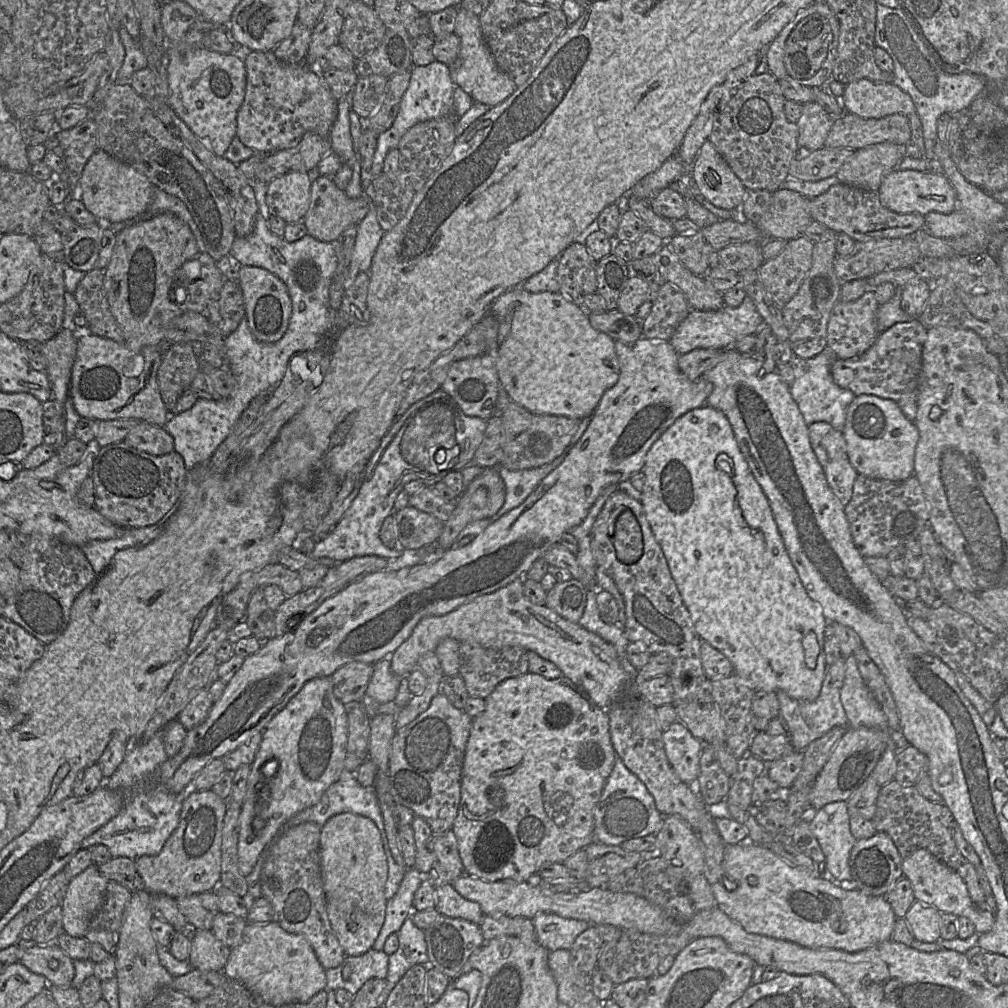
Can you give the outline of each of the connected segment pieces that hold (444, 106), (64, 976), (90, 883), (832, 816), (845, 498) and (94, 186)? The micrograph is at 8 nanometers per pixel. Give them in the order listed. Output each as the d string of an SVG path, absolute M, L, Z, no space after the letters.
M435 60L426 66L412 66L409 86L402 97L399 112L392 126L378 135L371 166L371 174L374 178L383 172L386 155L390 150L398 147L401 137L408 129L417 123L441 116L452 117L454 110L454 89L455 84L448 65Z
M57 943L23 945L19 962L46 978L48 986L70 987L75 975L73 960Z
M92 863L69 883L63 903L63 932L84 937L91 919L101 908L109 880Z
M847 802L829 803L806 819L825 856L825 869L836 881L852 880L849 859L857 839L850 830Z
M815 422L808 426L808 433L828 485L845 507L852 497L858 472L849 461L843 432L826 422Z
M98 148L87 161L77 186L77 196L100 225L139 217L146 211L153 195L154 186L146 176L101 148Z

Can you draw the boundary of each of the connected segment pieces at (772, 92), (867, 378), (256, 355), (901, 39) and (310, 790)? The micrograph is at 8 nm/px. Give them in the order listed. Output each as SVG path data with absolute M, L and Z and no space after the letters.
M770 72L753 75L734 91L729 102L713 120L708 140L747 189L774 192L789 177L790 163L798 153L798 127L787 120L784 113L785 101L779 81Z
M917 319L894 324L880 333L876 342L863 354L847 360L837 359L830 370L834 382L856 396L868 394L894 400L906 418L914 422L927 330Z
M259 212L253 232L246 237L236 237L230 254L242 266L261 267L280 278L288 289L292 312L287 330L275 343L256 340L247 320L242 319L237 329L224 337L225 368L234 379L231 395L221 400L198 398L190 409L175 412L168 418L165 429L173 437L174 451L183 457L188 471L211 458L253 399L262 393L270 394L284 377L292 358L298 353L323 349L331 339L332 342L336 339L342 325L329 303L329 289L338 264L334 243L317 240L309 234L295 242L287 242L270 231L267 218Z
M876 4L877 19L875 45L884 49L894 64L893 83L908 93L915 104L916 112L922 123L926 154L922 159L904 156L897 165L898 170L926 171L927 160L933 157L937 142L937 120L942 114L965 112L971 103L988 89L987 82L979 75L946 73L932 55L932 48L922 38L918 28L902 9L893 9Z
M318 677L313 678L307 681L301 690L290 699L290 701L286 704L286 706L278 712L267 724L266 728L262 732L262 740L259 745L259 748L255 754L255 758L251 763L250 767L253 767L255 760L257 759L258 754L260 754L260 758L263 758L263 766L271 760L272 763L270 766L276 767L276 773L265 779L263 776L263 786L258 791L258 784L253 786L247 786L247 792L244 796L242 805L241 805L241 812L238 818L238 867L240 873L247 877L253 870L255 864L257 863L260 855L265 850L266 847L271 847L277 836L280 834L280 828L294 815L297 813L315 805L321 799L324 792L333 784L335 783L342 775L345 773L354 773L354 772L346 772L345 771L345 758L347 754L346 744L348 738L348 719L347 719L347 712L346 712L346 705L344 705L340 700L338 700L334 693L333 693L333 686L330 677Z

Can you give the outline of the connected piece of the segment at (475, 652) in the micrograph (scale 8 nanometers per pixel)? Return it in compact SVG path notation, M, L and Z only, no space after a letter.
M459 643L459 675L463 678L469 696L485 699L495 687L507 678L528 672L527 651L517 646L485 648L475 643Z

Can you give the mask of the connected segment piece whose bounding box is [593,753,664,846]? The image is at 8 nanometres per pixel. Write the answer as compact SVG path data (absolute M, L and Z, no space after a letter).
M616 753L613 769L594 808L594 841L620 846L632 838L657 834L663 825L663 817L645 784L625 766Z

